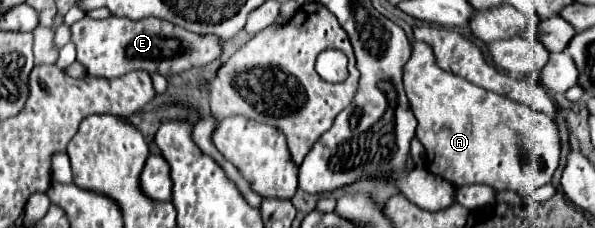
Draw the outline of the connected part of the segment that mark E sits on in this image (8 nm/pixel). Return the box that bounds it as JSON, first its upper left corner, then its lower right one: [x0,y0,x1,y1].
[72,17,220,79]

